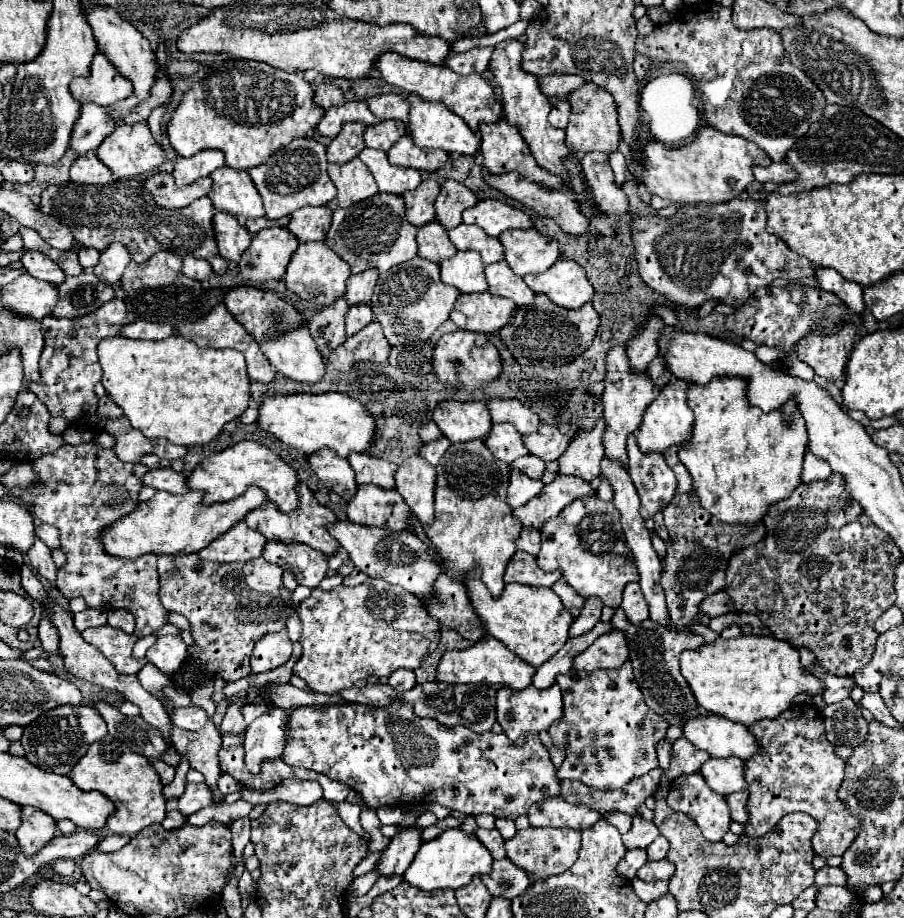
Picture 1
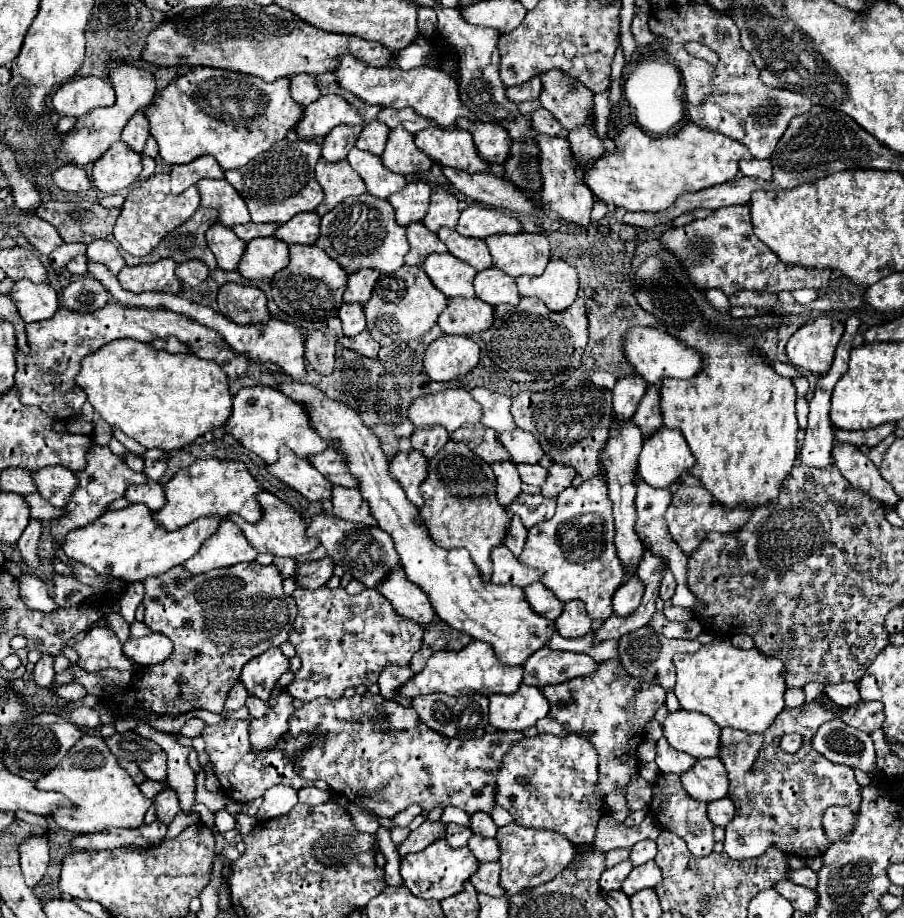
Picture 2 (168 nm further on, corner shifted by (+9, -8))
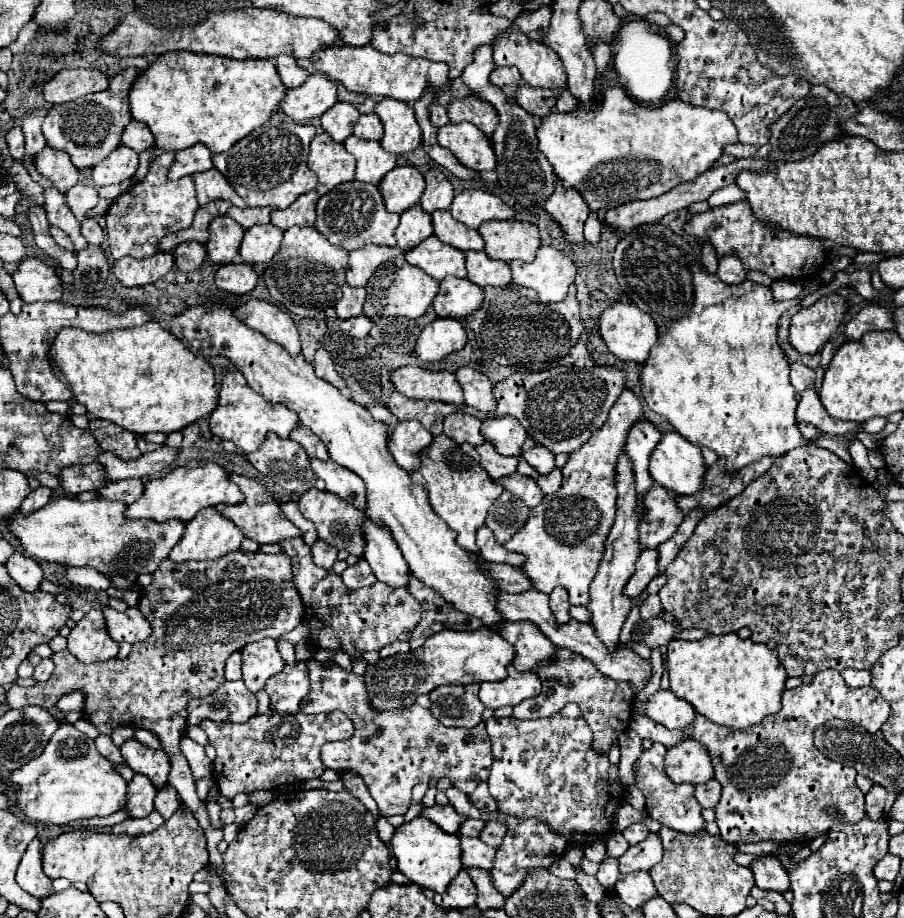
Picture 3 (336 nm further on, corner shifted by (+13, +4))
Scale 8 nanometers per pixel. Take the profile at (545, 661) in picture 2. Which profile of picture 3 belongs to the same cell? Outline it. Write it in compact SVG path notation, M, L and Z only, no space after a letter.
M528 621L524 623L502 623L500 635L516 649L516 661L512 663L518 671L536 671L540 663L550 665L556 657L558 647L542 635L542 631Z

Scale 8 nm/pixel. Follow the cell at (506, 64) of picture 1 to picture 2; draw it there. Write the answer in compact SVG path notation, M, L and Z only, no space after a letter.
M536 133L536 141L540 145L540 167L542 167L542 191L536 195L538 205L542 205L546 211L556 213L560 219L588 227L590 223L590 211L594 205L594 195L590 189L580 181L576 175L576 169L572 167L572 151L564 137L546 137Z

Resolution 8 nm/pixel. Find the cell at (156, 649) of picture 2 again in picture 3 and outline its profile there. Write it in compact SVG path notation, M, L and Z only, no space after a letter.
M106 607L104 609L106 615L106 625L108 625L108 633L116 643L144 643L150 639L152 635L152 627L146 621L146 617L142 617L142 613L138 609L126 609L122 613Z

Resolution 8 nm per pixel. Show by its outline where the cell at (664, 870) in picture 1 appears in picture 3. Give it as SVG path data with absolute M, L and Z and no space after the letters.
M650 833L646 841L628 847L628 851L620 857L620 873L628 875L634 871L650 871L662 859L662 843L658 833Z

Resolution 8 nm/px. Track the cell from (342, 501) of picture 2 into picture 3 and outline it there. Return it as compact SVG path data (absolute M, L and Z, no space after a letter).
M310 459L310 467L312 471L324 479L326 483L326 491L338 495L340 499L352 503L356 509L364 509L366 507L366 487L364 481L354 475L350 469L330 461L314 461Z

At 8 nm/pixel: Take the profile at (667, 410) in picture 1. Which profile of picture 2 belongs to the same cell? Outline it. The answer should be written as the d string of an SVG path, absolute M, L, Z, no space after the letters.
M662 427L654 437L644 441L638 473L648 485L668 489L676 485L694 463L694 455L682 433L678 429Z

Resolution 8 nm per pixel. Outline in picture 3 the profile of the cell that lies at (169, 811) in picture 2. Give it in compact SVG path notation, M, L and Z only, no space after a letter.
M134 775L134 779L128 783L128 805L126 811L130 817L148 817L154 811L154 797L158 789L154 783L150 783L144 775Z

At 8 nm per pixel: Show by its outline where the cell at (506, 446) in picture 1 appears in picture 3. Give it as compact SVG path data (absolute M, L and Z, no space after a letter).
M452 413L444 421L444 435L452 437L454 441L460 443L470 443L474 447L484 443L484 437L480 433L482 421L476 419L474 415L468 413Z

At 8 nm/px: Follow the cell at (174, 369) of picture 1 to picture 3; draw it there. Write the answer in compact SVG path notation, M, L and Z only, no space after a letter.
M160 323L140 325L132 329L116 329L108 333L88 333L82 329L62 329L50 347L50 359L58 377L70 387L74 399L86 405L88 413L100 419L108 419L132 433L172 433L182 431L190 423L212 413L218 405L218 387L212 365L204 357L190 353L182 341L178 341Z

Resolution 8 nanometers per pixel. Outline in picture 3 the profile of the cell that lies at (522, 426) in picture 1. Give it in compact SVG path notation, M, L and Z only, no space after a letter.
M460 367L456 377L464 389L464 401L468 407L480 413L494 413L496 399L492 393L492 383L484 373L474 371L472 367Z

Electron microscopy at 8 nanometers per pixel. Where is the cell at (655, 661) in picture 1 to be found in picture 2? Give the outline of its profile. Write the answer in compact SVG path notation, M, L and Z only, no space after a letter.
M640 627L634 633L628 633L624 637L620 637L620 663L624 665L624 669L636 677L636 679L664 679L666 673L674 673L674 663L672 657L676 653L694 653L698 651L702 645L700 641L688 641L688 639L668 639L660 633L656 633L652 627Z

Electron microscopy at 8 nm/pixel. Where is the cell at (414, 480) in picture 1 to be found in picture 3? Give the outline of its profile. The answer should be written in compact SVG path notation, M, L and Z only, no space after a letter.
M406 421L398 423L396 429L390 433L388 449L396 463L406 469L408 473L414 473L422 465L422 453L428 449L432 441L432 435L428 429L424 429L418 421Z

